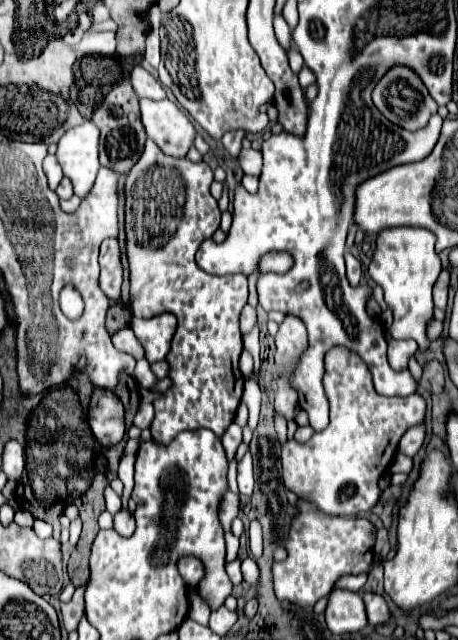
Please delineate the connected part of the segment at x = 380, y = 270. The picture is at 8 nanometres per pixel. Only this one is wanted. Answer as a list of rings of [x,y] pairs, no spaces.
[[[397,226],[385,228],[377,234],[375,254],[369,266],[369,276],[383,288],[385,302],[393,308],[393,324],[389,336],[393,340],[413,338],[421,350],[427,348],[427,322],[433,318],[433,284],[441,272],[441,260],[435,252],[435,236],[425,228]]]

